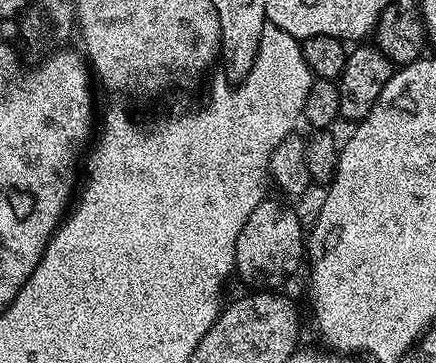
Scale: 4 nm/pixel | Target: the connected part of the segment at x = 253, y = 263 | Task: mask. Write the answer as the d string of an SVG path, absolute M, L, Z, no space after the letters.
M267 198L256 206L247 224L236 241L236 260L238 269L244 268L253 276L267 278L268 287L282 282L293 273L305 254L305 227L303 228L296 212L285 204Z

